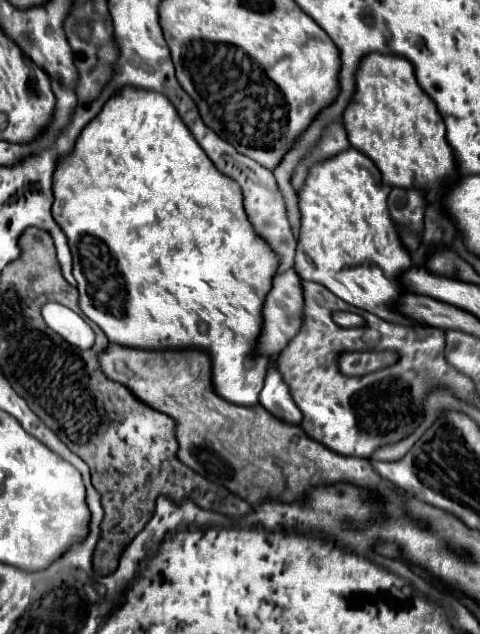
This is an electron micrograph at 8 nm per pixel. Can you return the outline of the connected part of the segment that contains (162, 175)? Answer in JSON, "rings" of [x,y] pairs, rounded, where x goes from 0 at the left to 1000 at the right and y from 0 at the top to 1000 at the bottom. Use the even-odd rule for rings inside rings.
{"rings":[[[256,139],[244,145],[244,151],[231,155],[215,167],[215,174],[185,192],[181,202],[173,202],[169,215],[160,218],[156,237],[148,249],[131,249],[115,268],[115,319],[110,319],[110,344],[127,356],[127,363],[144,375],[144,388],[152,397],[152,435],[160,442],[165,457],[165,486],[169,492],[198,508],[223,530],[231,543],[252,543],[265,549],[285,552],[381,552],[381,549],[410,549],[423,555],[435,555],[444,571],[444,612],[448,618],[469,628],[473,634],[498,637],[498,640],[527,640],[535,637],[535,625],[548,612],[552,593],[560,577],[569,574],[565,562],[535,555],[535,536],[544,527],[544,508],[548,508],[548,476],[552,467],[565,457],[565,445],[573,435],[573,426],[581,423],[581,404],[573,394],[565,397],[556,382],[523,363],[523,350],[515,344],[515,334],[506,331],[506,306],[485,281],[473,281],[456,274],[448,259],[431,249],[431,243],[419,237],[419,230],[406,224],[390,199],[381,199],[381,189],[373,180],[365,180],[365,170],[340,148],[310,145],[310,142],[281,142],[281,139]],[[510,565],[527,568],[527,580],[510,580]]]}

